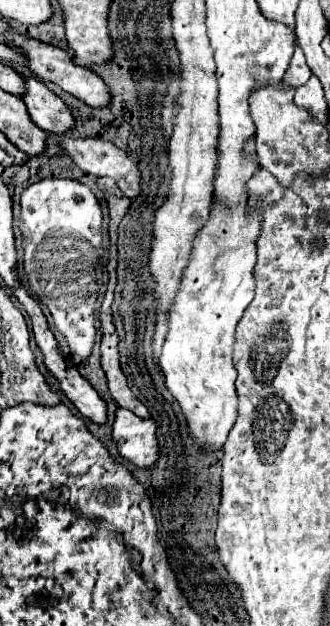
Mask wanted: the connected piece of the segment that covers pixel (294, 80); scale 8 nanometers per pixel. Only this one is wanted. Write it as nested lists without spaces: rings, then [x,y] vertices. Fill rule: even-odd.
[[[296,45],[294,47],[294,55],[292,55],[292,61],[290,61],[290,67],[286,69],[286,75],[284,75],[282,81],[286,83],[286,87],[298,89],[300,85],[304,85],[310,79],[310,75],[312,75],[312,71],[306,65],[306,59],[302,55],[302,49]]]

